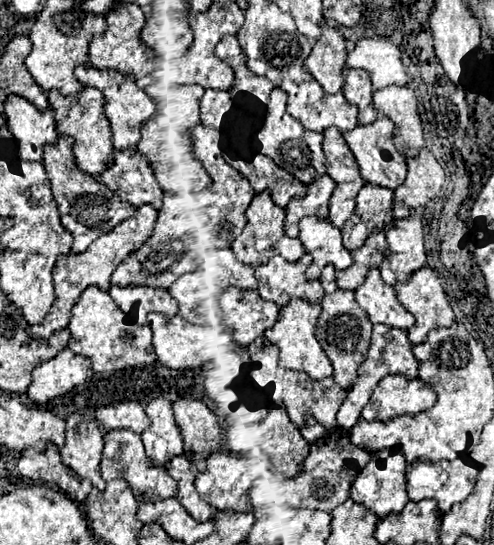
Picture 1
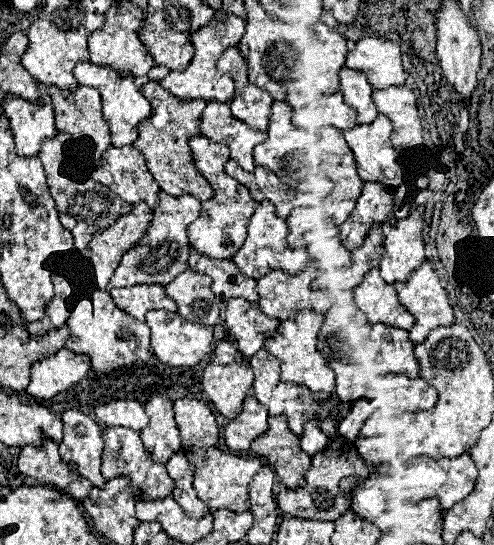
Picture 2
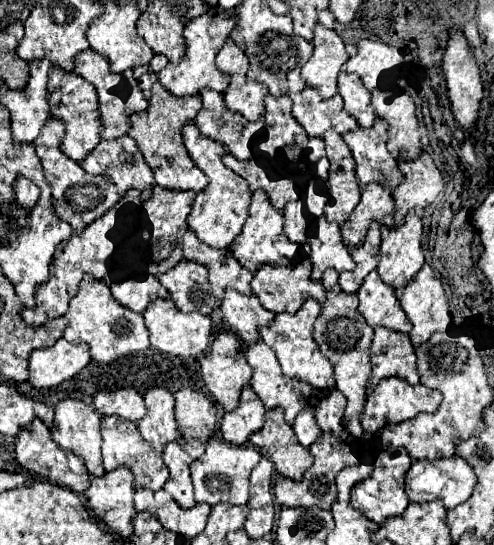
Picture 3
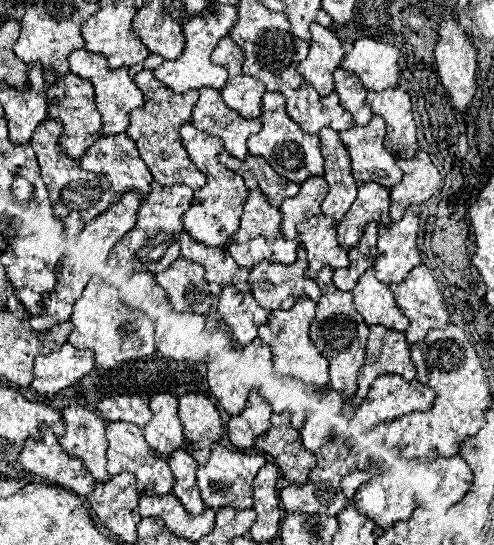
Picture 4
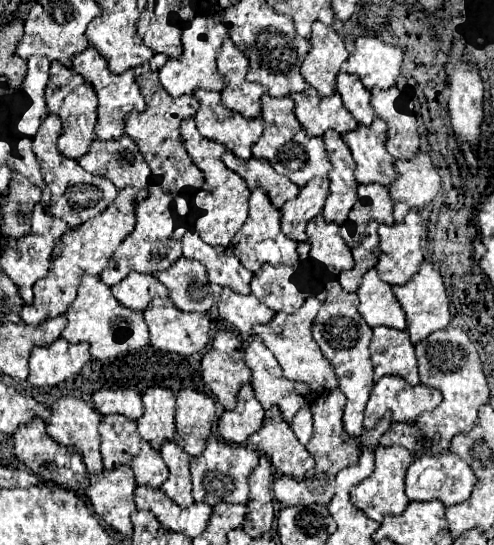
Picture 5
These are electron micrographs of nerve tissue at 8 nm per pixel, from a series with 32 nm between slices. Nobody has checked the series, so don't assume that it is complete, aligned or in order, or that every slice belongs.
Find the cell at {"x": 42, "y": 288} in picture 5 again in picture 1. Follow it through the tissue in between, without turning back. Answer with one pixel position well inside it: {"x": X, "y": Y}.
{"x": 73, "y": 275}

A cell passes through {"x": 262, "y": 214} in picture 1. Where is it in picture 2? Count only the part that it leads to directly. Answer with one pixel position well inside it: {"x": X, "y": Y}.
{"x": 266, "y": 248}

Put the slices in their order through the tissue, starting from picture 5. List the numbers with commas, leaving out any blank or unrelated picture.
5, 3, 4, 2, 1

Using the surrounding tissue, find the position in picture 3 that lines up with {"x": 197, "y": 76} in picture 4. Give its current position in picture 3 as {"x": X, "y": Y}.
{"x": 202, "y": 80}

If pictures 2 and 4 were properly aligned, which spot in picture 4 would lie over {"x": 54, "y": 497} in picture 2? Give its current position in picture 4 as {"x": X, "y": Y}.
{"x": 58, "y": 495}

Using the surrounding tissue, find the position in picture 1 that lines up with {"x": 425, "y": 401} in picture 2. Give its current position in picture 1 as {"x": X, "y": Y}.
{"x": 424, "y": 400}

